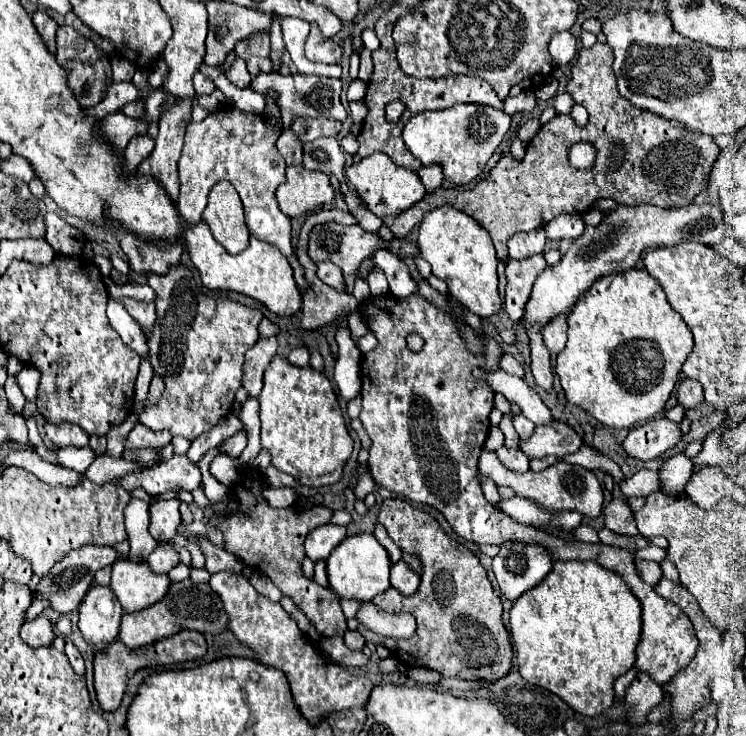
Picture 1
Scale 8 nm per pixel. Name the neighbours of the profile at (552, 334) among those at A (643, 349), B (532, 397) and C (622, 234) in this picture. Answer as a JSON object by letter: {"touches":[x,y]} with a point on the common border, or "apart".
{"A":{"touches":[566,335]},"B":"apart","C":{"touches":[554,317]}}

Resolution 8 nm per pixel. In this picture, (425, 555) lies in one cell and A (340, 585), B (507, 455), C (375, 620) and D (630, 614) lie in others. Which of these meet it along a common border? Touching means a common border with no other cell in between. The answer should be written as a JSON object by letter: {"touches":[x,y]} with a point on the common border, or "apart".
{"A":{"touches":[379,594]},"B":"apart","C":{"touches":[392,613]},"D":{"touches":[512,646]}}

